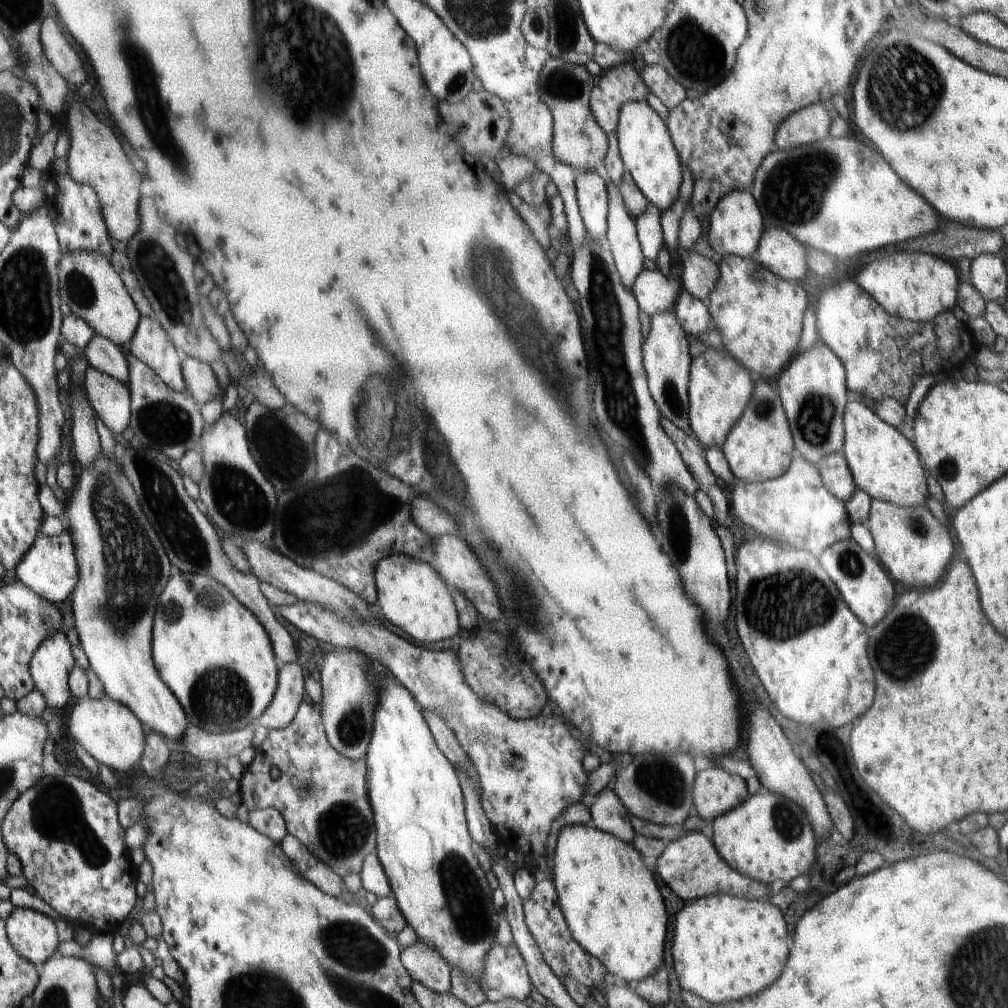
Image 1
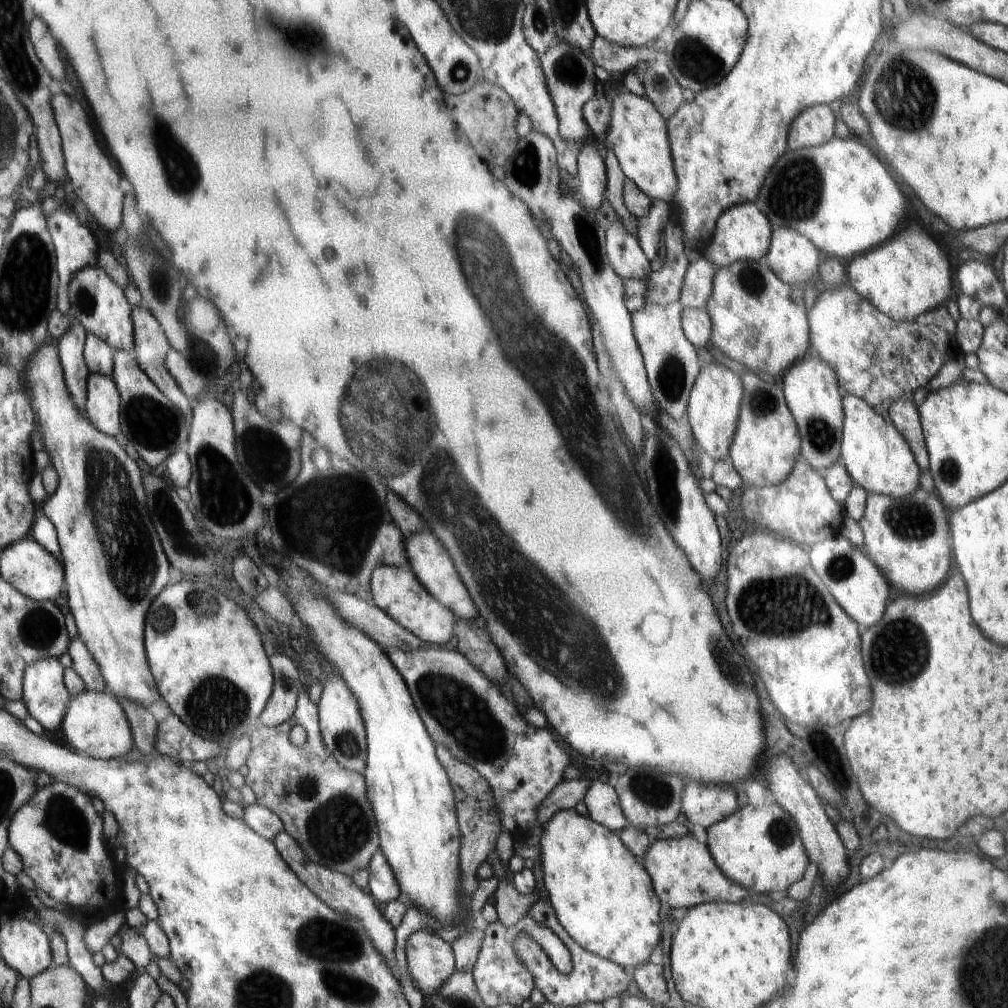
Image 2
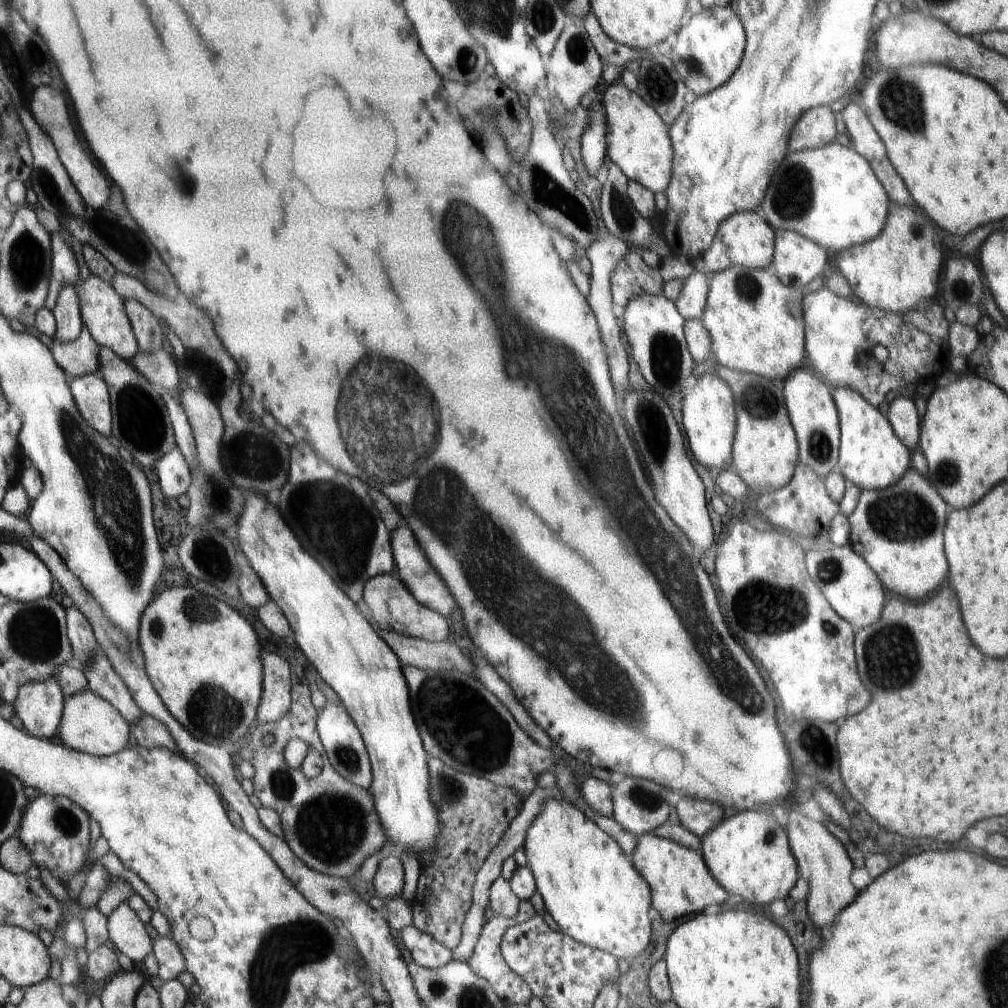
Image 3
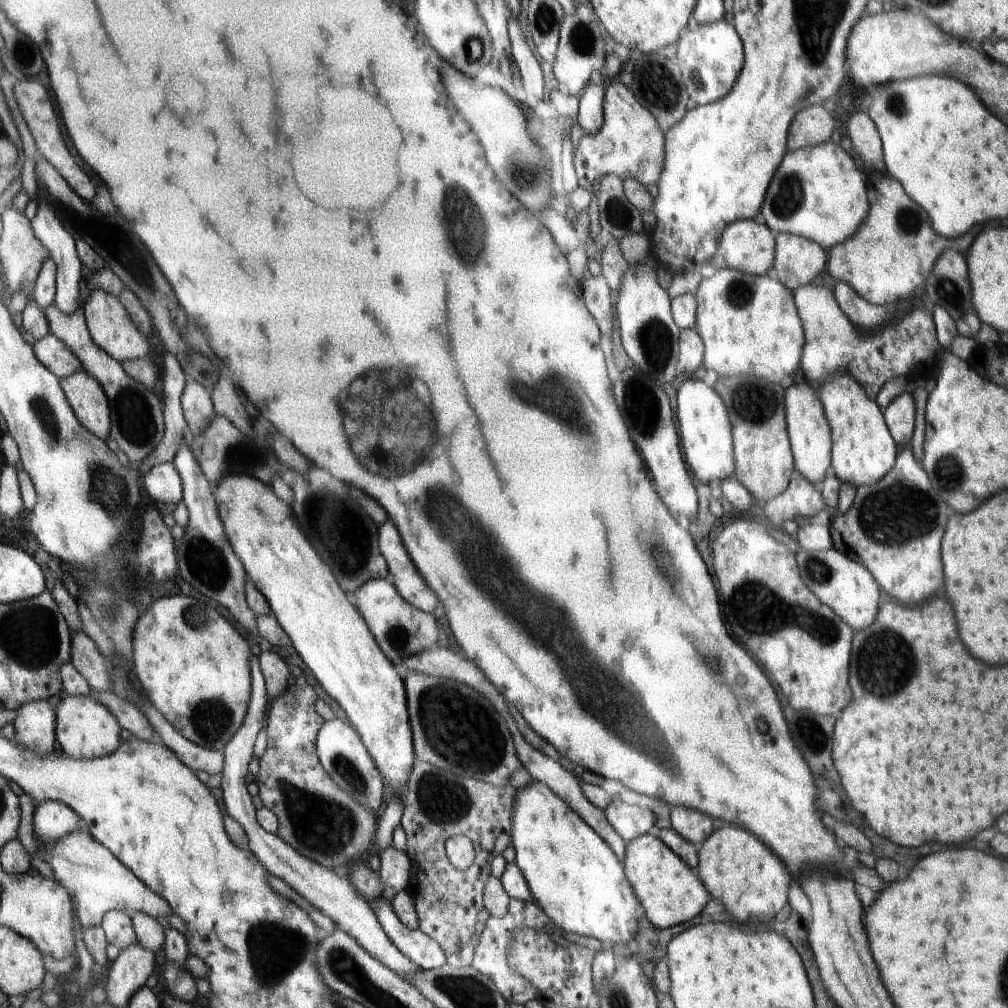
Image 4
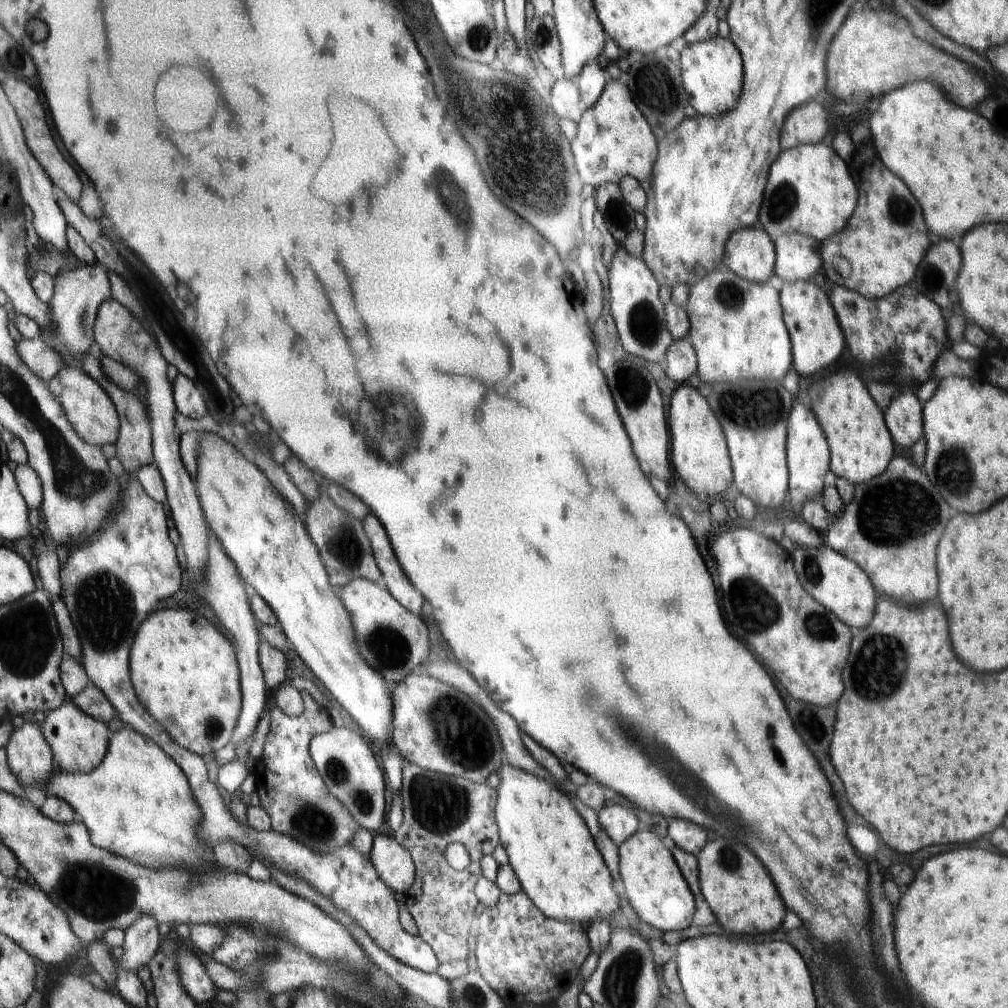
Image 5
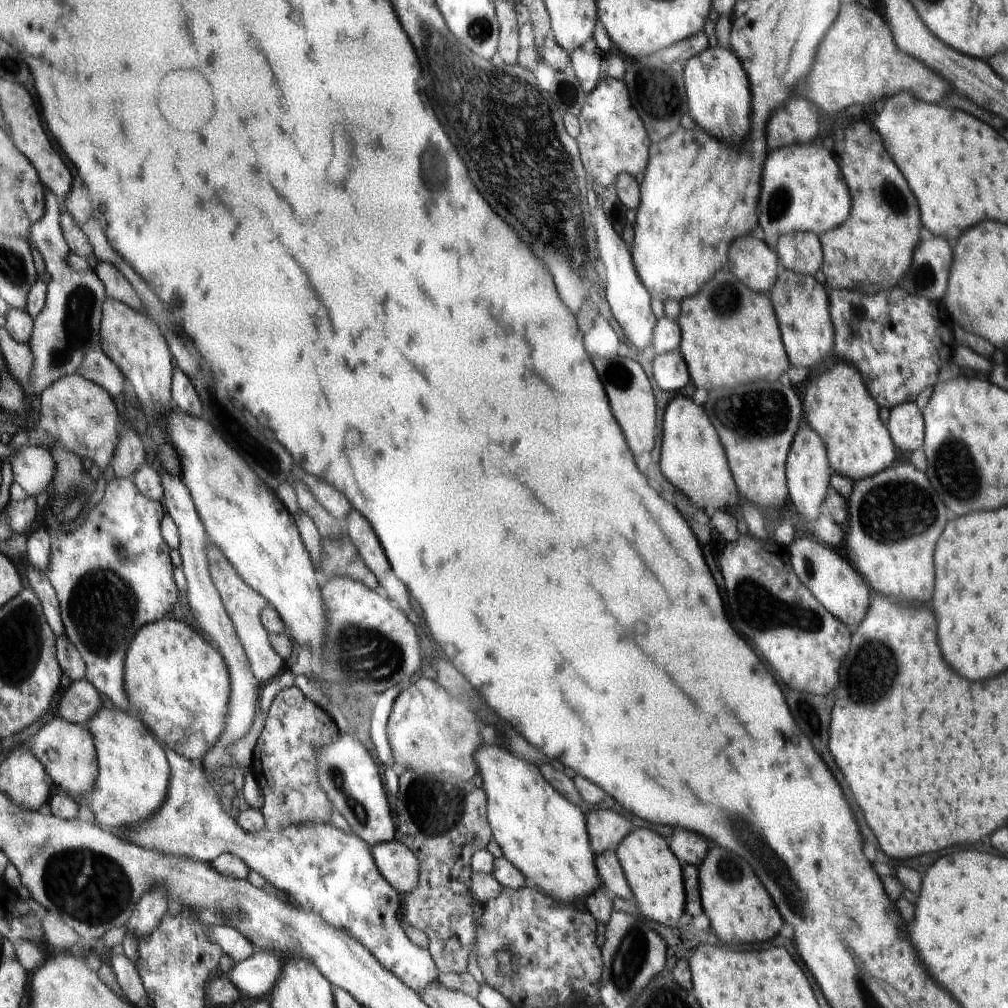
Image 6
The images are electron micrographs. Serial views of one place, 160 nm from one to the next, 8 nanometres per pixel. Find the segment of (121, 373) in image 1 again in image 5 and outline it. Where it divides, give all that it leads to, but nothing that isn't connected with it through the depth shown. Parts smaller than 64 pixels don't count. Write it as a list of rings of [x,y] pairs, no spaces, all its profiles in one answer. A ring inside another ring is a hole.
[[[42,337],[37,339],[22,339],[18,344],[20,354],[26,364],[38,374],[45,382],[49,383],[68,367],[61,354]]]

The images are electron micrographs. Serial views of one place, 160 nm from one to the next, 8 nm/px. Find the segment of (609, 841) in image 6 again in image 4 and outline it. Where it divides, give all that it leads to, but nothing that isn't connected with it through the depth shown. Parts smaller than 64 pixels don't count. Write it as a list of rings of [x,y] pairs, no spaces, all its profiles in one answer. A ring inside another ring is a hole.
[[[616,796],[612,798],[611,803],[605,808],[604,814],[610,823],[610,826],[627,842],[636,840],[638,837],[652,832],[650,828],[654,826],[654,814],[650,810],[640,810],[638,806],[626,804],[622,800],[618,800]]]

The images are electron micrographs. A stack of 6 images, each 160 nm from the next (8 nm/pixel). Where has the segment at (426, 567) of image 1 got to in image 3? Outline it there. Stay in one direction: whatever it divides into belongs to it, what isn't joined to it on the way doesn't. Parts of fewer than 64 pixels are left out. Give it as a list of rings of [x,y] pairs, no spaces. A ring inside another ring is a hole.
[[[379,574],[372,578],[364,588],[364,599],[374,622],[377,627],[381,627],[381,630],[427,641],[447,640],[446,636],[450,628],[446,618],[442,618],[437,611],[430,610],[429,607],[419,603],[396,574]]]

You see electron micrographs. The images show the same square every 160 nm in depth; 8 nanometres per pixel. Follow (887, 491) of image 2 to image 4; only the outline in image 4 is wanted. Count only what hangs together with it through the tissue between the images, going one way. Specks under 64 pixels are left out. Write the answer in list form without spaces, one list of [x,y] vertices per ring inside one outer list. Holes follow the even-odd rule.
[[[834,375],[819,384],[825,417],[833,430],[833,469],[837,478],[855,487],[875,485],[896,464],[896,440],[890,436],[882,410],[850,376]]]

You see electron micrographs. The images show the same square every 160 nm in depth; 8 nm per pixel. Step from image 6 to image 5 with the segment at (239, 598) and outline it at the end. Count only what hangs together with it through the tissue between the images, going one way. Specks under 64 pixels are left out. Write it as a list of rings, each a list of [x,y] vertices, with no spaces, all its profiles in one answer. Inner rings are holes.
[[[261,636],[259,638],[259,663],[268,690],[275,690],[286,678],[286,656],[277,648],[270,646]]]

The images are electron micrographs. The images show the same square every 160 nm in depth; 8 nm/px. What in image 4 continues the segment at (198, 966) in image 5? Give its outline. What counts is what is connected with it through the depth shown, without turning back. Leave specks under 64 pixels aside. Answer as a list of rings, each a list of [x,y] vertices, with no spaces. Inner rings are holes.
[[[164,929],[165,941],[162,947],[165,970],[164,979],[170,995],[191,1003],[199,996],[196,988],[196,977],[185,969],[185,962],[189,954],[185,936],[176,929]]]

